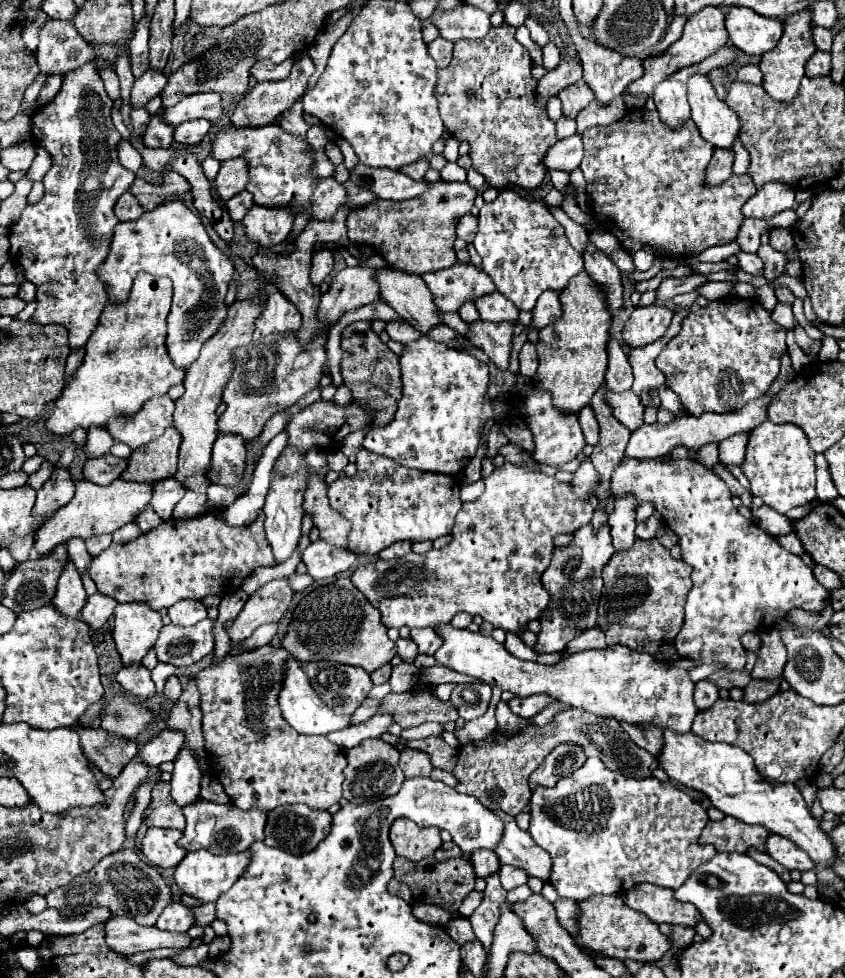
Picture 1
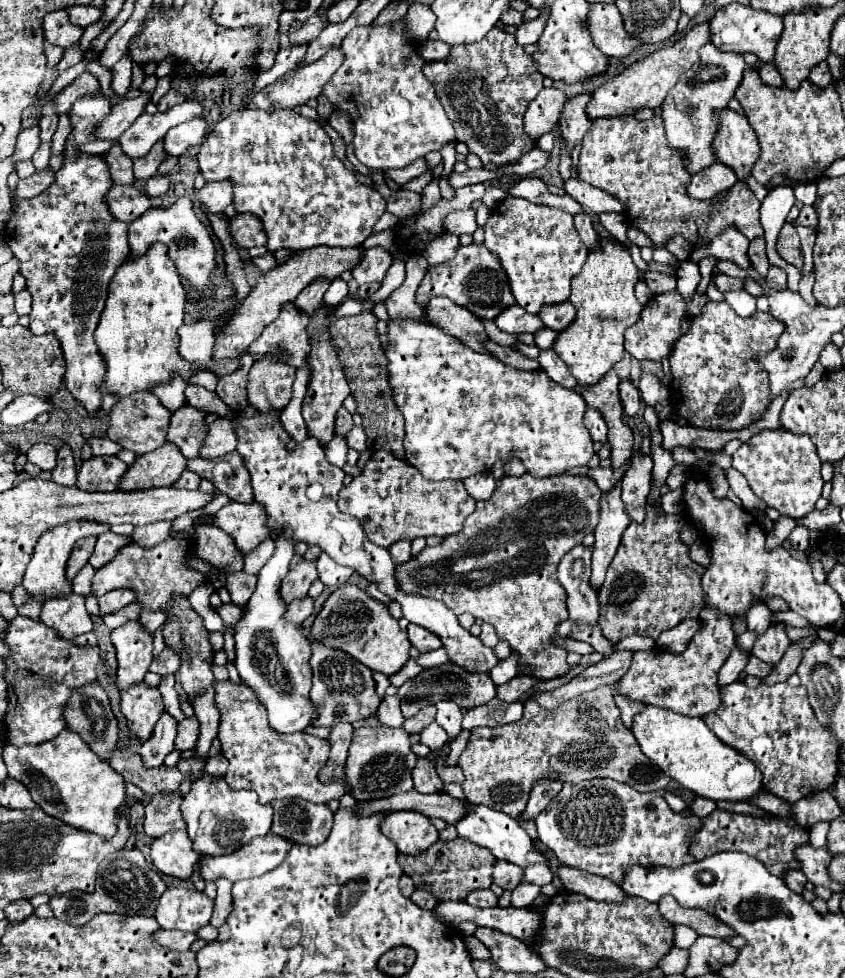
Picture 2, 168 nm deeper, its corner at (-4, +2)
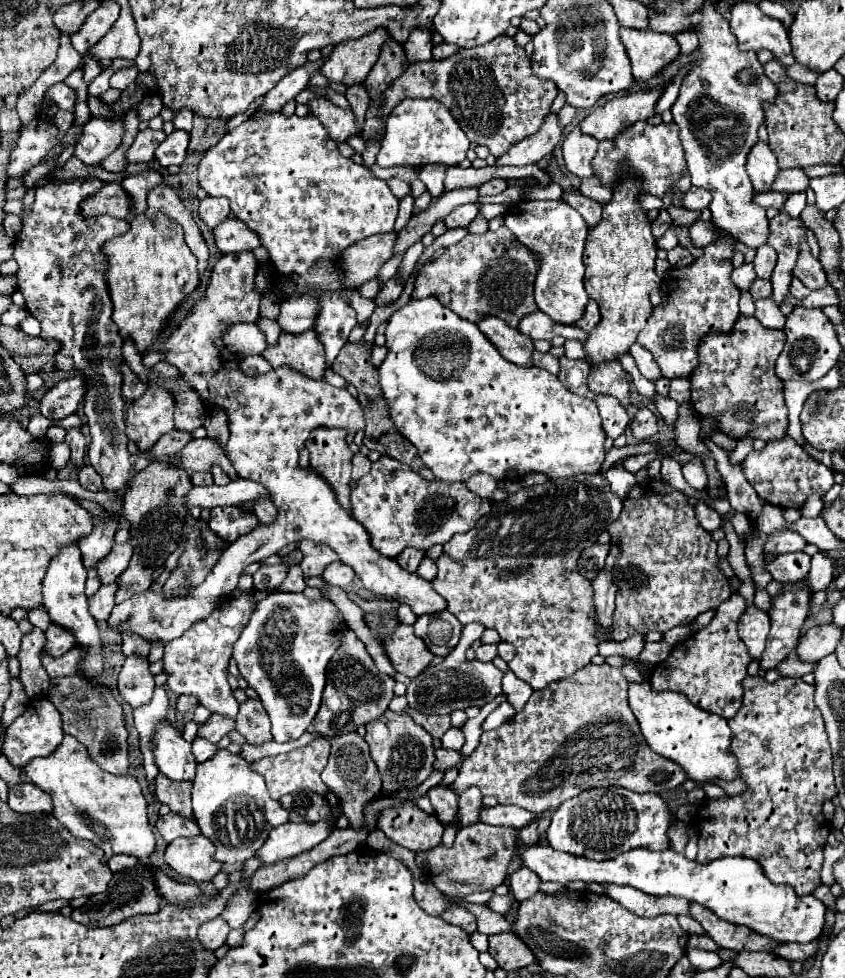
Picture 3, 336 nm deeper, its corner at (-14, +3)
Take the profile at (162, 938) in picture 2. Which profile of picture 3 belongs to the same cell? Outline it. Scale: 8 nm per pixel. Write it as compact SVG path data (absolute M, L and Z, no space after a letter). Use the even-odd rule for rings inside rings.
M216 917L212 921L206 921L200 929L198 929L198 939L202 941L202 945L210 951L216 951L218 947L222 947L226 943L226 937L230 933L230 925L222 919Z

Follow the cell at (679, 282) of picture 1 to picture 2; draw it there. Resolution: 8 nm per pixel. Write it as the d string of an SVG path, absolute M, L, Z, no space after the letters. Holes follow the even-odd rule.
M718 272L718 274L712 274L712 284L720 290L720 292L726 292L726 290L740 290L742 288L742 278L732 278L724 272Z

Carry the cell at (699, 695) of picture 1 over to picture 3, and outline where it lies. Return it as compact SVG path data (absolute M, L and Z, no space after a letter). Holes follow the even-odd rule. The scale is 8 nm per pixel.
M754 603L748 605L746 613L738 621L738 633L740 633L740 639L748 645L748 651L754 659L760 659L768 631L770 631L768 613L758 609Z

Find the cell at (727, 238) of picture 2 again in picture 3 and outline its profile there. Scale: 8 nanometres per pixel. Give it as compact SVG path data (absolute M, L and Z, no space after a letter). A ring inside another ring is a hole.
M706 3L702 9L702 21L696 29L700 37L700 49L696 55L694 65L690 67L688 75L682 79L680 95L676 103L672 105L674 123L680 127L680 141L688 165L688 173L694 187L704 187L710 191L710 211L714 225L722 225L728 233L732 233L740 243L744 243L750 249L758 249L768 241L770 229L768 229L768 217L766 209L754 203L754 189L746 173L746 157L758 141L758 129L764 125L764 103L774 103L778 95L778 87L766 77L762 63L758 61L754 51L738 51L738 41L730 33L728 21L722 17L722 13Z

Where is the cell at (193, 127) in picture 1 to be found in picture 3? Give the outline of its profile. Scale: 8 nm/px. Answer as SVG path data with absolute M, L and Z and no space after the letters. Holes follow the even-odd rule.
M174 131L170 133L156 149L156 161L162 167L170 167L170 165L182 165L184 157L186 157L186 149L188 149L188 141L190 135L184 131Z

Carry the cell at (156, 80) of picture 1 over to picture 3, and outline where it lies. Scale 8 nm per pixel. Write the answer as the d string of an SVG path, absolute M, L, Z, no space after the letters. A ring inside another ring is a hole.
M92 117L74 147L74 157L86 165L100 165L120 143L124 135L124 121L108 121L104 117Z

